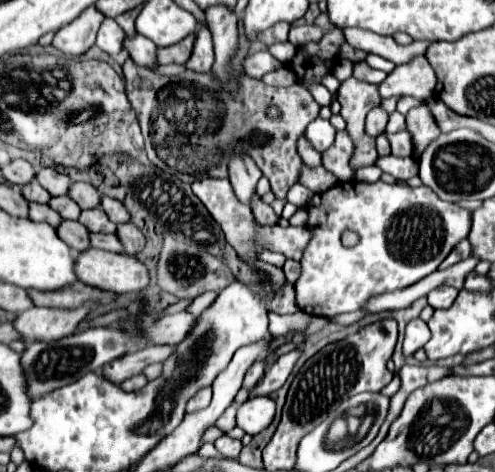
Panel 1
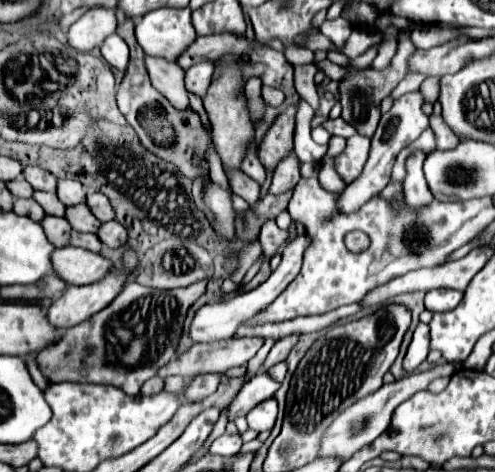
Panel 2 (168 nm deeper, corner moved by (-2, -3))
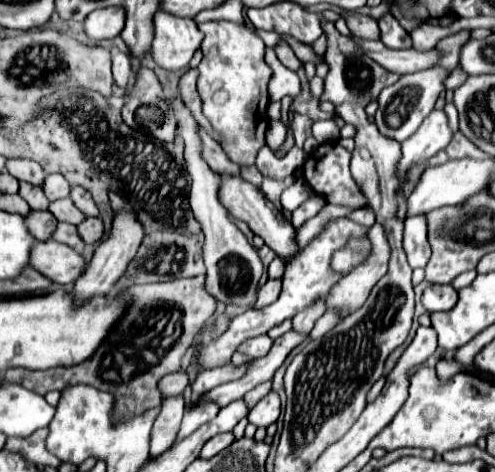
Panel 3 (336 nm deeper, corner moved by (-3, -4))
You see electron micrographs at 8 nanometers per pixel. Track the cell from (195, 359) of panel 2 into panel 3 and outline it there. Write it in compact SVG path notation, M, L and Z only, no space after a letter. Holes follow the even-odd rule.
M259 335L255 339L247 339L241 347L239 347L239 353L247 355L249 359L257 359L257 357L263 357L269 353L273 345L273 339L269 335Z

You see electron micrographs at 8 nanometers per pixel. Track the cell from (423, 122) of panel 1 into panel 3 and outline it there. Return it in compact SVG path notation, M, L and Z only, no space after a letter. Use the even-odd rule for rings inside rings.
M415 215L405 219L405 231L403 231L403 249L407 255L407 263L411 269L425 267L431 257L431 247L427 241L427 227L425 217Z

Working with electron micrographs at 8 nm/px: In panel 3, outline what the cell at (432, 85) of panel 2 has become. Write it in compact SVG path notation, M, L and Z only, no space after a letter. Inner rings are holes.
M457 67L457 69L451 71L451 75L447 77L447 81L445 81L445 89L457 89L461 83L467 81L467 77L469 77L469 75L465 75L465 71Z

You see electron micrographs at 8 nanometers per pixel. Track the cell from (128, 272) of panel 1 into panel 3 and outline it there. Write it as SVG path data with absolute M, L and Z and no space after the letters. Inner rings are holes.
M47 239L43 243L37 241L31 247L29 265L57 285L69 285L77 281L77 277L85 269L85 261L79 253L53 239Z

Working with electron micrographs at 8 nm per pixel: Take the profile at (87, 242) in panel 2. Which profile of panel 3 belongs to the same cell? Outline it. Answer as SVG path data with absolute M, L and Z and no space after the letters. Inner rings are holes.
M57 223L57 229L53 233L53 239L59 243L65 243L69 247L73 247L75 251L83 251L83 241L75 229L75 225L69 223Z

